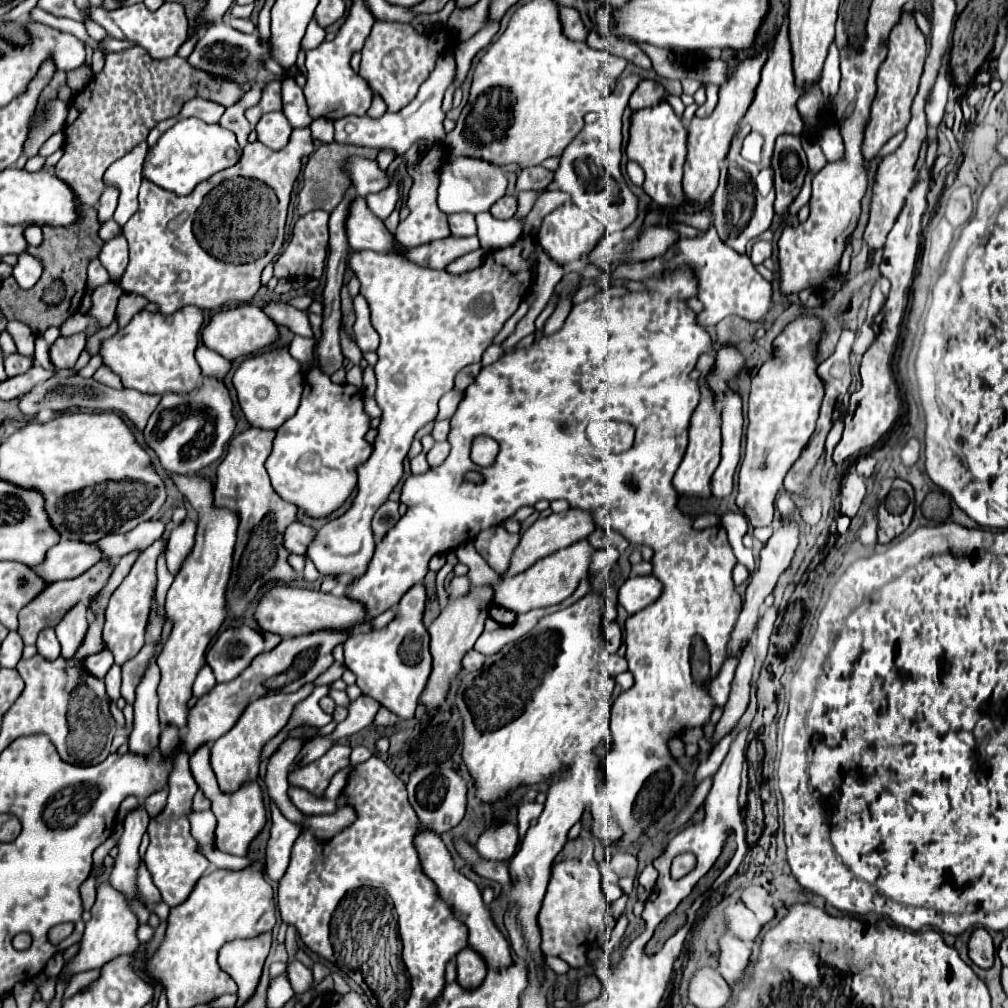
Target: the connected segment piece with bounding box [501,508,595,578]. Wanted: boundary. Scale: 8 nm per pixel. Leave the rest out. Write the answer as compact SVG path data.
M567 510L561 514L551 514L547 518L539 518L533 526L529 526L523 534L521 540L511 556L511 564L507 568L507 574L503 574L501 578L509 578L509 576L517 576L519 572L525 572L529 566L533 566L537 560L541 560L543 556L549 556L553 552L557 552L559 548L571 546L573 542L585 540L591 532L595 530L595 520L591 518L591 514L583 512L583 510Z

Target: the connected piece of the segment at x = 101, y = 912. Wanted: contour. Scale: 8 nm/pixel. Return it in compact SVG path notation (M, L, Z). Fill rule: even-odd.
M101 882L97 888L97 902L91 908L91 920L85 924L85 934L79 942L79 952L63 966L59 976L69 982L71 976L79 972L97 970L121 954L135 952L139 948L139 940L135 936L137 924L139 922L135 914L127 910L127 902L123 902L123 896L113 886L107 886L107 882Z

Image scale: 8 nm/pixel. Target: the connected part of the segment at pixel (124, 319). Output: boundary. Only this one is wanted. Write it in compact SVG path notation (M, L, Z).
M121 294L119 296L119 304L117 304L117 322L119 322L119 328L123 328L135 312L139 312L143 306L147 304L147 300L135 296L135 294Z

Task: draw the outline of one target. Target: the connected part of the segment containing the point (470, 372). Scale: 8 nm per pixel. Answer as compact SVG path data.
M471 364L471 366L465 366L463 370L459 370L459 374L455 376L455 390L465 390L479 374L481 370L481 364Z

